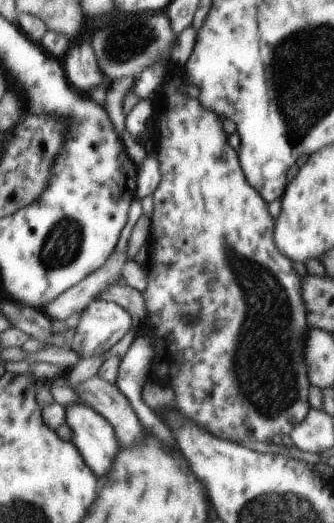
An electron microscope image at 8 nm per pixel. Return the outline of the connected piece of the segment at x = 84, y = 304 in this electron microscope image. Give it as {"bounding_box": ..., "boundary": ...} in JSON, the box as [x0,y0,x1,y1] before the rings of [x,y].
{"bounding_box":[43,197,143,320],"boundary":[[[136,197],[131,203],[131,209],[129,212],[129,221],[127,222],[126,228],[123,230],[122,237],[118,241],[118,247],[115,249],[113,256],[109,259],[108,263],[97,272],[92,273],[86,280],[81,281],[75,287],[69,289],[60,295],[49,305],[49,307],[45,307],[43,310],[43,314],[49,318],[49,320],[65,320],[67,317],[71,317],[71,315],[75,315],[75,313],[81,314],[90,304],[95,303],[99,300],[100,294],[109,287],[109,285],[115,284],[117,279],[123,275],[123,269],[127,267],[127,243],[129,243],[129,239],[131,239],[131,233],[133,233],[133,229],[135,229],[135,225],[137,225],[137,221],[141,219],[141,215],[143,215],[143,207],[141,207],[141,198]]]}

